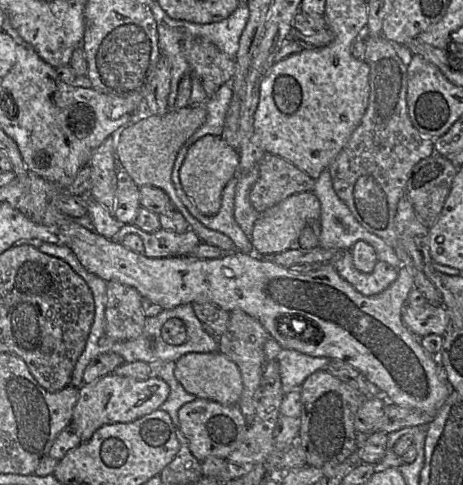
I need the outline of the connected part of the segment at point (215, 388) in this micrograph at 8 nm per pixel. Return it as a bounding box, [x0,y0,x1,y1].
[175,351,243,406]

